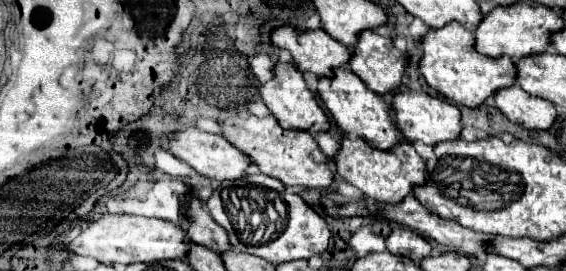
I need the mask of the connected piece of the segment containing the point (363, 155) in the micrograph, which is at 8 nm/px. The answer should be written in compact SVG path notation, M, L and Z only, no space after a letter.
M341 134L341 146L337 154L333 156L337 164L337 172L353 186L357 186L365 196L375 198L379 202L399 202L403 200L415 184L425 182L425 160L415 152L413 144L401 142L393 146L389 152L383 152L379 148L369 146L361 138L351 138L347 134Z

